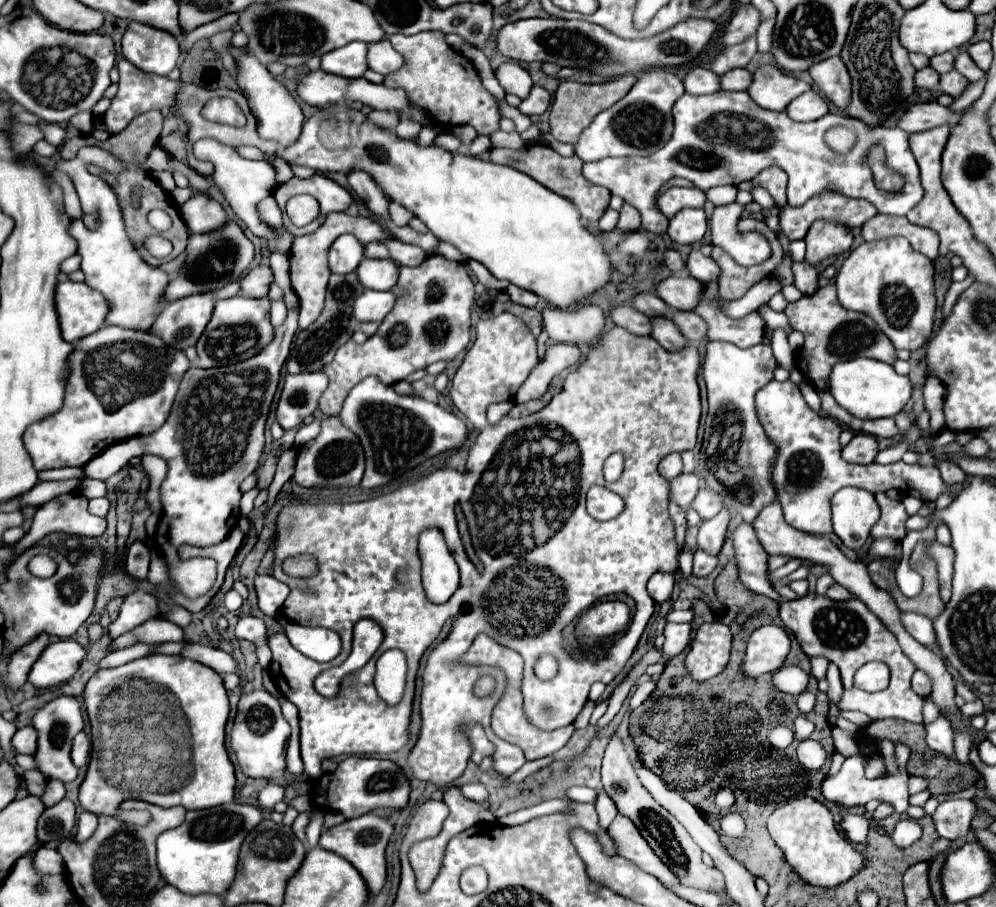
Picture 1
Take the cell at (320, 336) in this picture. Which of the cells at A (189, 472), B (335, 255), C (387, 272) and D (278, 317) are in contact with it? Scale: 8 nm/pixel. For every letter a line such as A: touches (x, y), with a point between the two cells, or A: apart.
A: touches (291, 346)
B: touches (344, 273)
C: touches (359, 280)
D: apart

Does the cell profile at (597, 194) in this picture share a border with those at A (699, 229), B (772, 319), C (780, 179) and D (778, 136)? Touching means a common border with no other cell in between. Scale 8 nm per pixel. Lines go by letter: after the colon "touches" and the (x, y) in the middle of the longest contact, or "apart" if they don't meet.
A: apart
B: apart
C: apart
D: touches (594, 183)

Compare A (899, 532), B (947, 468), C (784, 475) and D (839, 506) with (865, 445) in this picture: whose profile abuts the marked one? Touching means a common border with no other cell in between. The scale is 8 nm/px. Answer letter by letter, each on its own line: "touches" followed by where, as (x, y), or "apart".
A: apart
B: apart
C: touches (853, 463)
D: apart

